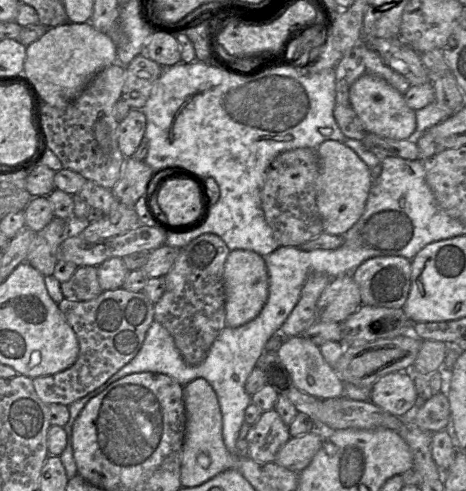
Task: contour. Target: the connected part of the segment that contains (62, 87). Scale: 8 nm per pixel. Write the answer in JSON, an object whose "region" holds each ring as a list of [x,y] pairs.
{"region":[[[67,22],[48,28],[41,38],[26,47],[23,73],[44,103],[64,109],[82,93],[96,74],[116,61],[116,45],[107,32],[97,30],[90,22]]]}

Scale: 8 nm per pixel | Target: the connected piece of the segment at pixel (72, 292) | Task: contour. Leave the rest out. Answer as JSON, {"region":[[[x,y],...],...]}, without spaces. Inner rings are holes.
{"region":[[[78,267],[68,281],[61,283],[61,291],[66,299],[73,301],[89,301],[97,298],[102,293],[98,281],[98,267]]]}

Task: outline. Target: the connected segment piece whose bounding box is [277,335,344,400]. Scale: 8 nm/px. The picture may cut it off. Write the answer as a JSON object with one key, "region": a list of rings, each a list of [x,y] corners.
{"region":[[[302,335],[286,338],[277,356],[300,391],[321,400],[344,396],[338,373],[325,361],[320,347]]]}

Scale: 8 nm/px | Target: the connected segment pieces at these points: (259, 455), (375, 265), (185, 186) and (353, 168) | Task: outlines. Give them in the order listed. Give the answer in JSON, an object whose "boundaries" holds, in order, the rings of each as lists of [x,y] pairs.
{"boundaries":[[[[274,408],[262,412],[245,438],[249,447],[248,456],[257,463],[274,462],[277,453],[290,438],[289,426]]],[[[400,256],[374,257],[350,273],[360,290],[363,305],[402,308],[411,285],[411,260]]],[[[190,180],[167,181],[159,191],[156,202],[173,226],[191,222],[200,211],[198,190]]],[[[328,140],[315,149],[320,172],[316,181],[316,205],[323,224],[323,233],[343,236],[362,216],[373,183],[370,168],[342,142]]]]}

